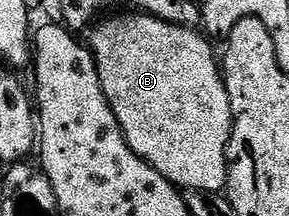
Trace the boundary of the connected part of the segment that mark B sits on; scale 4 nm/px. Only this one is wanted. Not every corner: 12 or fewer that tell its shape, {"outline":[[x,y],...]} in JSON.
{"outline":[[157,16],[91,29],[134,154],[228,187],[232,107],[213,41]]}

